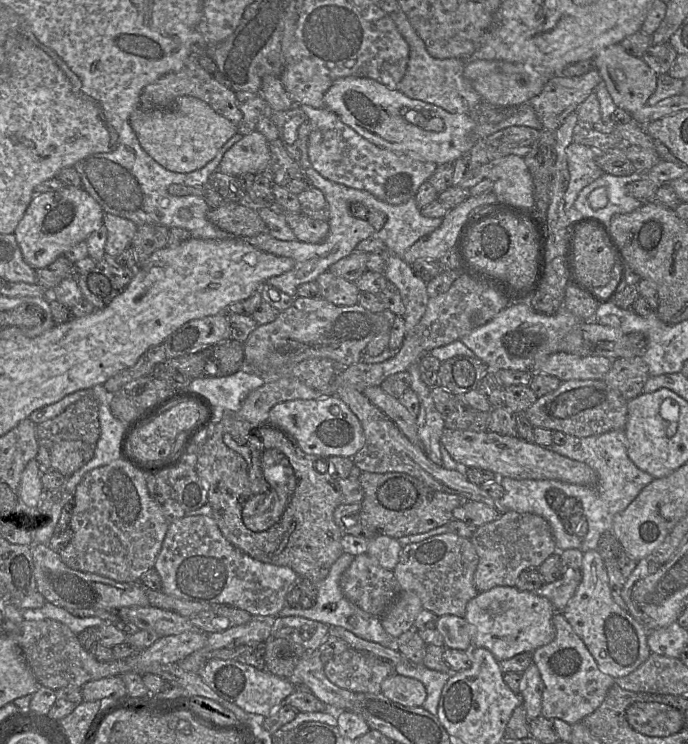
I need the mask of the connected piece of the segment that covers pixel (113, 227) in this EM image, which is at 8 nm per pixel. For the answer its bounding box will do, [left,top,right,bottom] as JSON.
[103,213,137,258]

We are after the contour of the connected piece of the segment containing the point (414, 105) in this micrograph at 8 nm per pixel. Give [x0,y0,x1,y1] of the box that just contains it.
[324,76,479,165]

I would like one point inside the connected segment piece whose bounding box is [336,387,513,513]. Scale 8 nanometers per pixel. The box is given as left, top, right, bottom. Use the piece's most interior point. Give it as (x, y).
(386, 449)

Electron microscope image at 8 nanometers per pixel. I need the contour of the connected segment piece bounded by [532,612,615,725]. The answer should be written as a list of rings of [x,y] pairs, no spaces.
[[[555,612],[552,623],[556,630],[554,640],[532,653],[533,663],[544,682],[541,714],[547,719],[561,719],[573,725],[581,722],[602,704],[615,679],[599,669],[585,643],[562,612]]]

